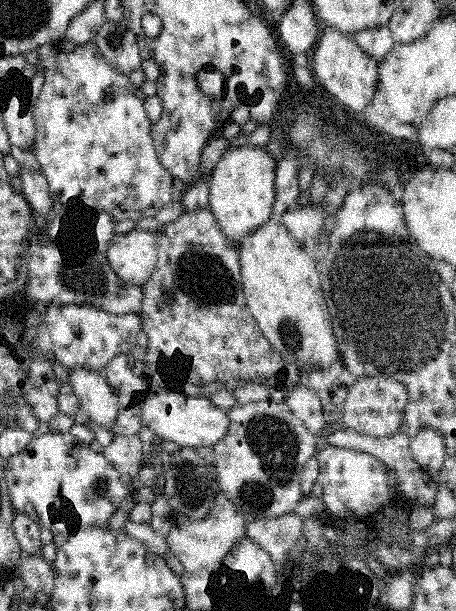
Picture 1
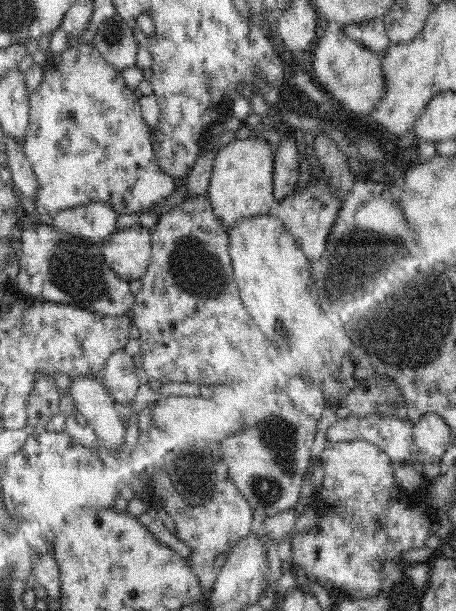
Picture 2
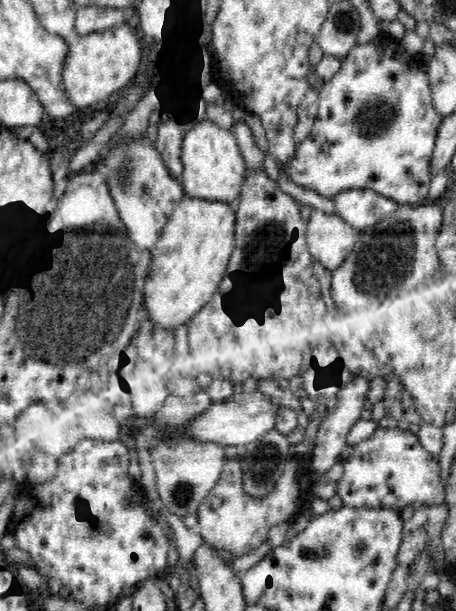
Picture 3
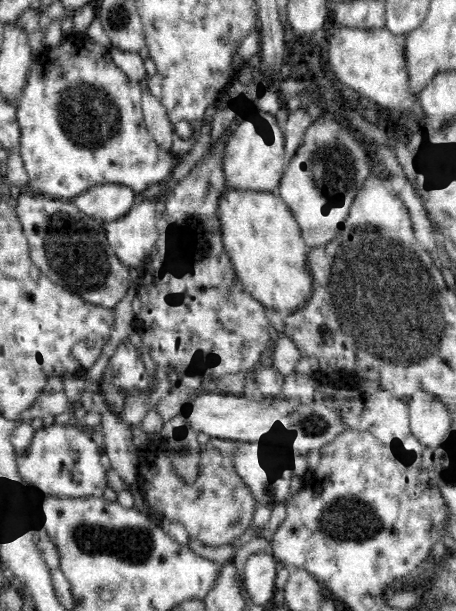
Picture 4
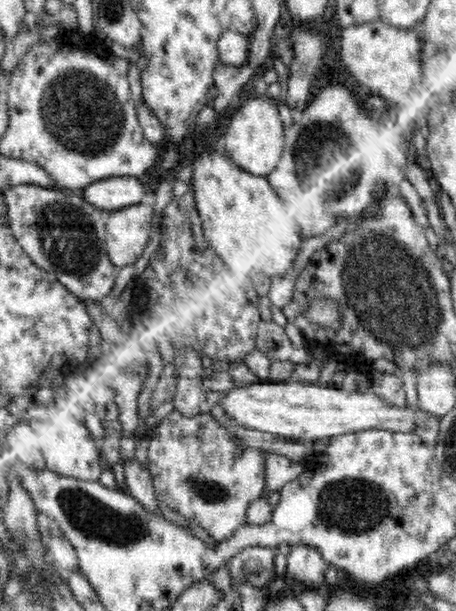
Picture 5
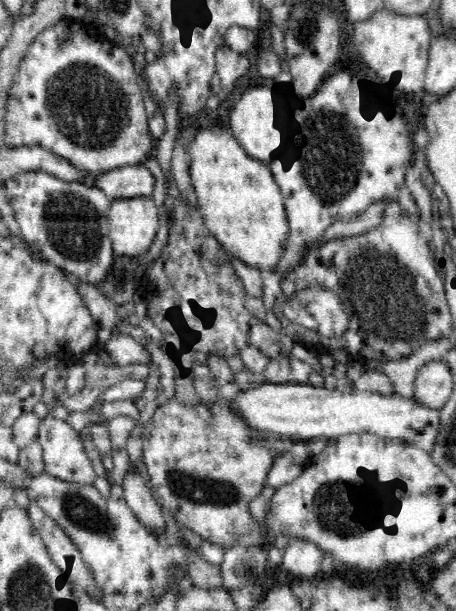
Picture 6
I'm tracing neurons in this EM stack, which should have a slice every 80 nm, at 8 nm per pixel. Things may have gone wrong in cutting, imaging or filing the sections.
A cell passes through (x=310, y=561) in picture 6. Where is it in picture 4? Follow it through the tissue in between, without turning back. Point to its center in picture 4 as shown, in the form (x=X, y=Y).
(x=304, y=592)

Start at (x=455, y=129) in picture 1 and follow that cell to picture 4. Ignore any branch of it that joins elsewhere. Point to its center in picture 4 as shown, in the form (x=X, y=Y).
(x=446, y=97)

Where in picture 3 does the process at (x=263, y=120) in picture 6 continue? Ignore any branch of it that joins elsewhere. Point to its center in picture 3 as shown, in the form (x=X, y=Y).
(x=212, y=168)

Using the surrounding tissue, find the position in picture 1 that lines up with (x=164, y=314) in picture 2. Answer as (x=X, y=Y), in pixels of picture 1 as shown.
(x=168, y=311)

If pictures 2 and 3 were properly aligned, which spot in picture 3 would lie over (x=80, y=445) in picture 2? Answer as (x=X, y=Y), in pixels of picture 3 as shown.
(x=364, y=444)

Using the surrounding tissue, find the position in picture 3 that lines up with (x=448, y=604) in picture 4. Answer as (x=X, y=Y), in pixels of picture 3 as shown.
(x=0, y=606)

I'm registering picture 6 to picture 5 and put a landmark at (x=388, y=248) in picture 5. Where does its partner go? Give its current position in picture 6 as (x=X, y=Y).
(x=383, y=253)

